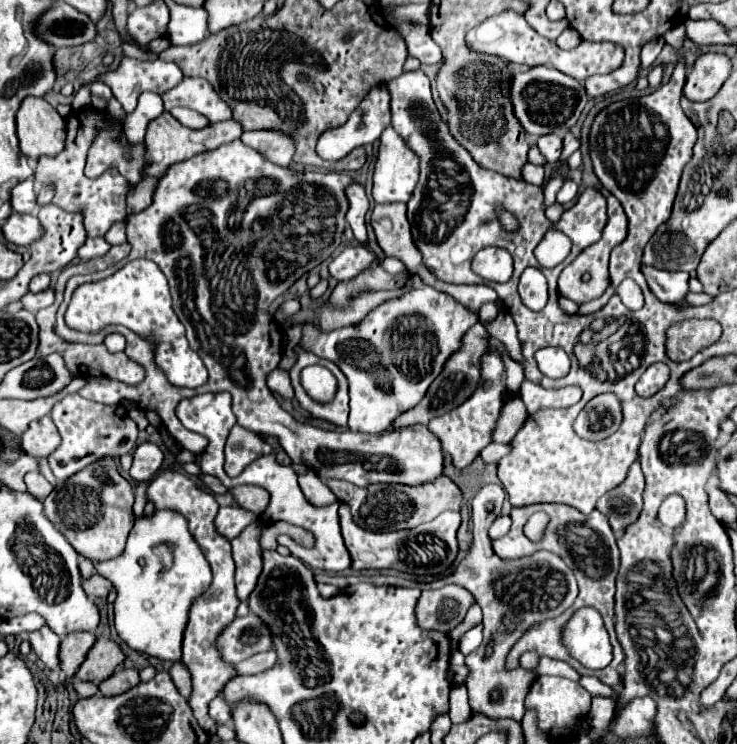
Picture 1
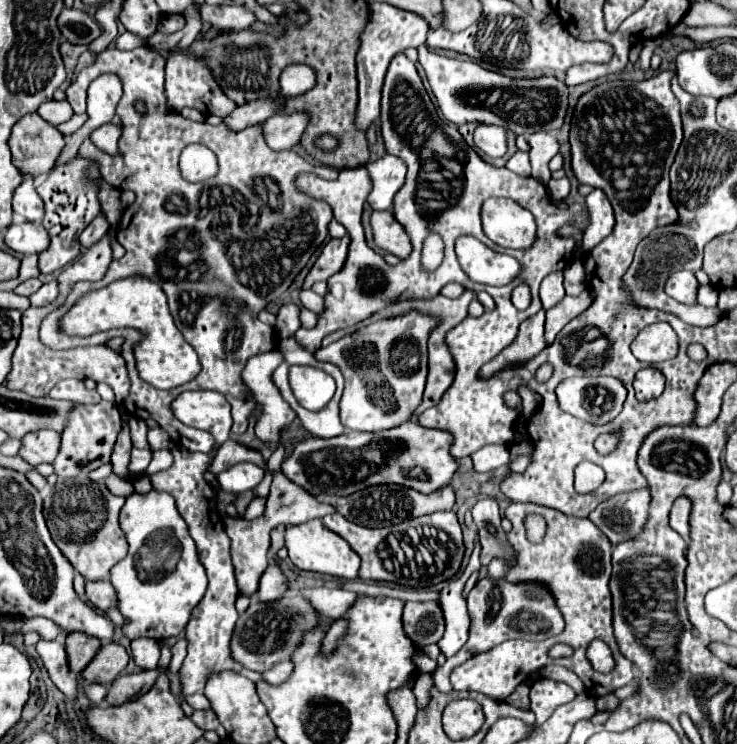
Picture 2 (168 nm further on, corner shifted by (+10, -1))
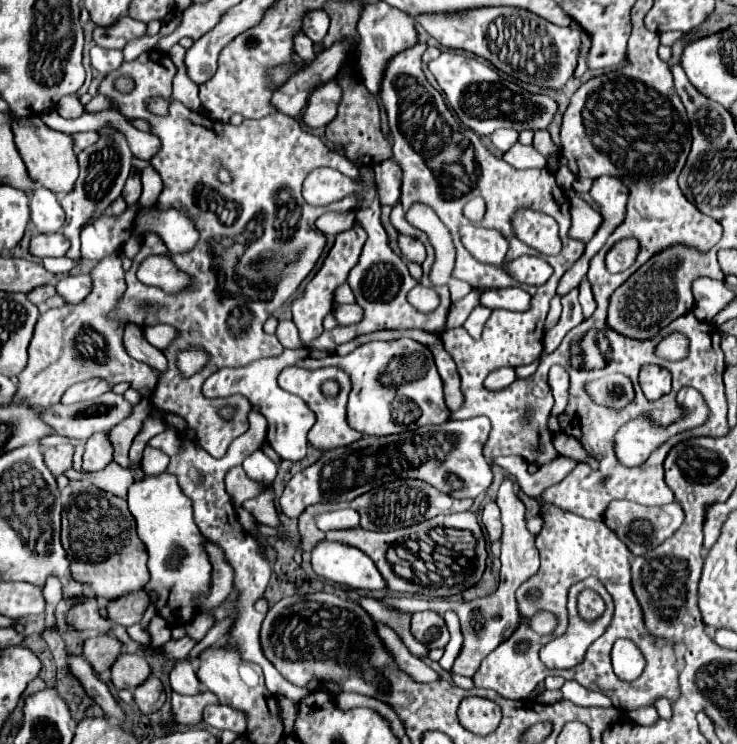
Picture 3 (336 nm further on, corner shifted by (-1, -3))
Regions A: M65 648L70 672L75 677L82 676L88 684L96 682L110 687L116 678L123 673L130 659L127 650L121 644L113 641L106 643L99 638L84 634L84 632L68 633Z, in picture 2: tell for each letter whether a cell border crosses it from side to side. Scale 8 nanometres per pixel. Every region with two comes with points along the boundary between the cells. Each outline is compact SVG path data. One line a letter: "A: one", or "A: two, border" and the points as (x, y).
A: two, border (103, 642), (99, 650), (82, 670), (82, 675)

